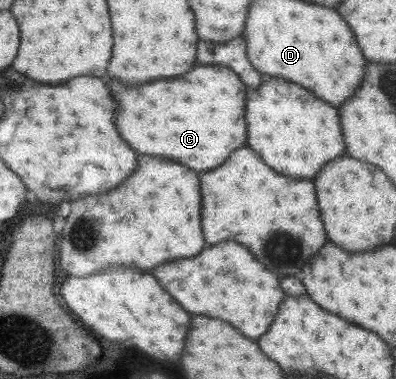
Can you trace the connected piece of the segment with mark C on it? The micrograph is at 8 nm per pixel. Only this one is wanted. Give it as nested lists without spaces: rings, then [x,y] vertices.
[[[198,65],[198,69],[194,69],[190,73],[184,73],[184,77],[162,79],[162,81],[154,81],[154,83],[146,83],[146,85],[138,85],[138,87],[124,87],[124,83],[120,83],[118,79],[110,78],[110,85],[114,85],[114,97],[118,97],[118,105],[120,105],[118,107],[118,129],[122,129],[122,137],[126,137],[126,141],[130,141],[130,145],[134,145],[134,149],[138,149],[138,153],[160,155],[164,159],[178,161],[180,165],[190,165],[190,169],[210,171],[210,169],[222,165],[232,151],[236,151],[238,147],[246,145],[246,121],[244,121],[246,87],[244,87],[244,83],[238,77],[240,77],[239,74],[234,73],[228,67],[222,67],[222,65]]]

